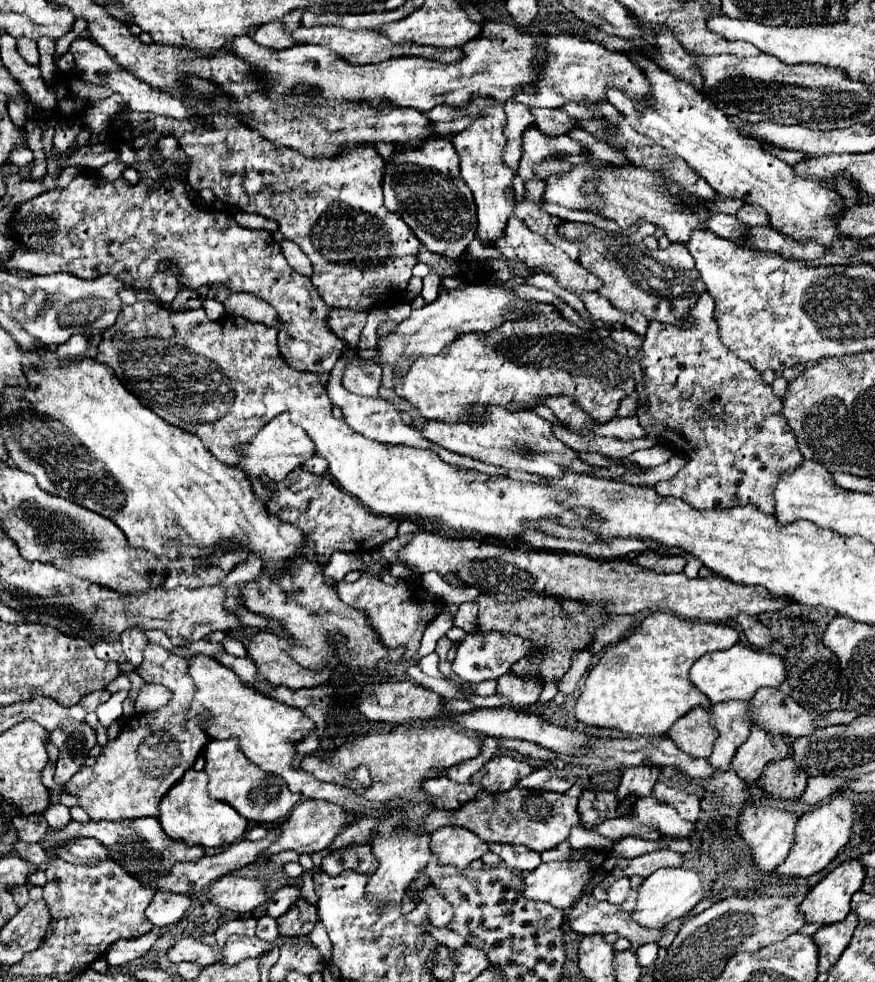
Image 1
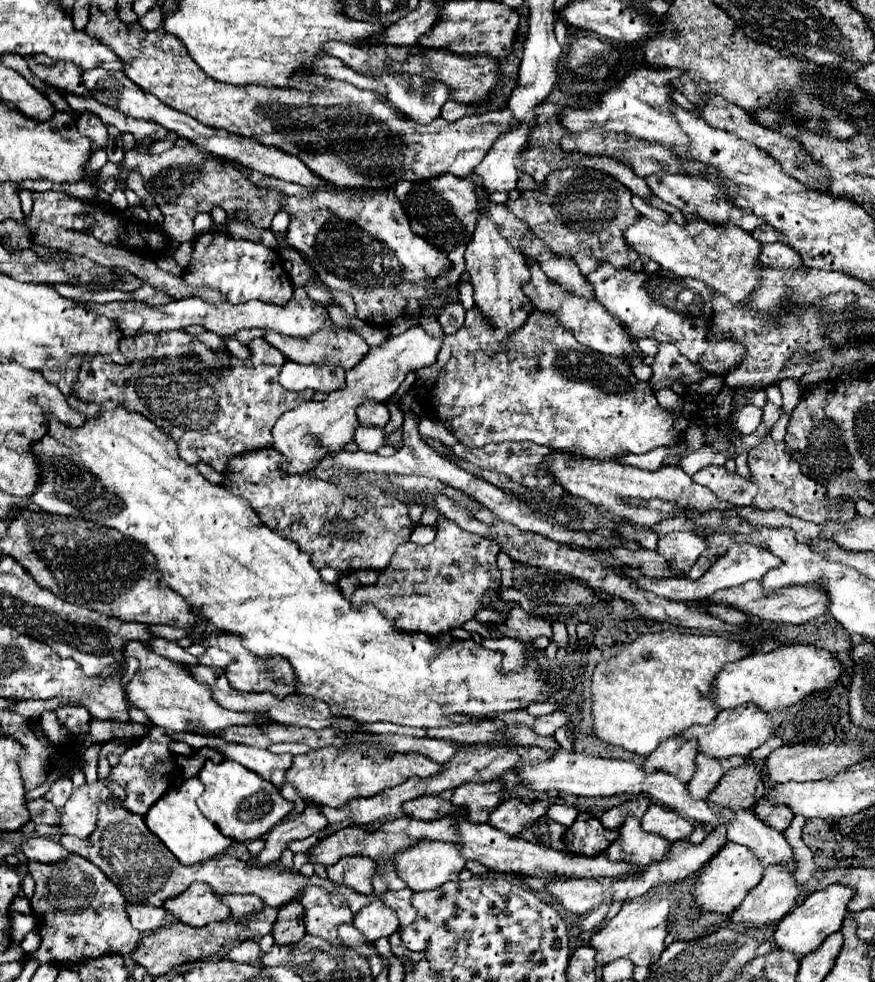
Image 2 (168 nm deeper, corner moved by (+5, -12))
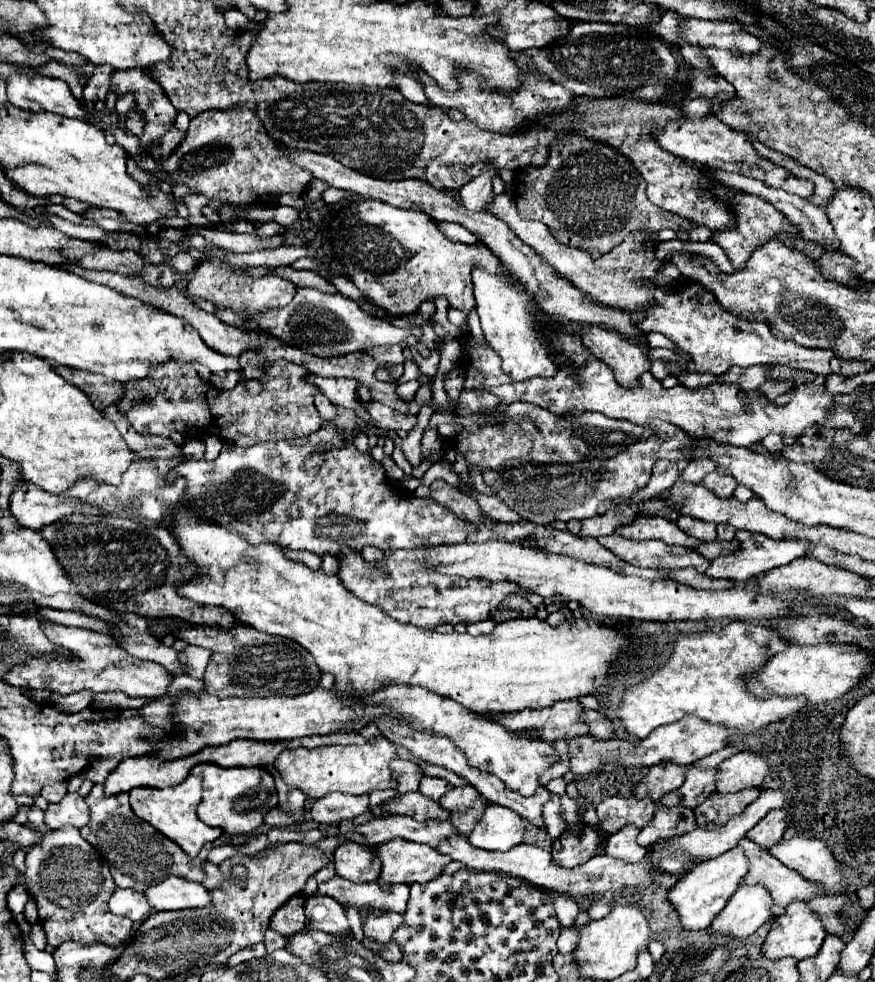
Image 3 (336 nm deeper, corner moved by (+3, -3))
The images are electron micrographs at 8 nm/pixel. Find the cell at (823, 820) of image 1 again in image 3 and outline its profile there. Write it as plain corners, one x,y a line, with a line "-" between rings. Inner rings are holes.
760,884
756,886
740,886
726,908
714,918
710,924
710,932
718,936
732,936
732,938
748,938
754,934
764,922
772,918
770,906
774,900
770,898
768,890

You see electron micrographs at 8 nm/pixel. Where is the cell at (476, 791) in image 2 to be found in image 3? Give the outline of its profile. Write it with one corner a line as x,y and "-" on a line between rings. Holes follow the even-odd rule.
472,786
452,788
440,798
440,806
450,810
450,822
454,822
454,830
460,834
468,834
480,822
486,810
486,804

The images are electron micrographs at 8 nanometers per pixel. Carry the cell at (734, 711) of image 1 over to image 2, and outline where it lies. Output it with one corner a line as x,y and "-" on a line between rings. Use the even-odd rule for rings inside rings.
698,753
696,757
696,775
692,777
692,781
688,783
690,787
690,795
694,799
704,799
710,795
710,791
714,791
716,783
720,781
720,777
734,769
744,765
746,759
744,757
726,757
726,759
712,759
704,753

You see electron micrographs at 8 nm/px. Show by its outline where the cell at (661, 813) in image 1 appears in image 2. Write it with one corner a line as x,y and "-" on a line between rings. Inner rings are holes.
628,817
620,827
618,839
604,851
608,859
650,865
664,859
670,851
670,841
656,833
646,833
636,817

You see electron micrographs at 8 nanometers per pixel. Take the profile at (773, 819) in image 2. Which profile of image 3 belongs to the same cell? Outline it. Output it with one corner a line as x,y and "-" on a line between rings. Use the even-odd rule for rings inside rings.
782,808
770,810
770,814
766,814
766,818
762,818
746,836
752,842
758,842
758,846
770,848
770,846
774,846
774,842
782,840
784,828
786,828
786,810
782,810

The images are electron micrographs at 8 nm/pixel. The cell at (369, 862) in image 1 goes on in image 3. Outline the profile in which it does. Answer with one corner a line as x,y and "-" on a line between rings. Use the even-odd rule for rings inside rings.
344,842
334,850
334,866
340,878
350,882
372,882
380,876
380,860
358,842

